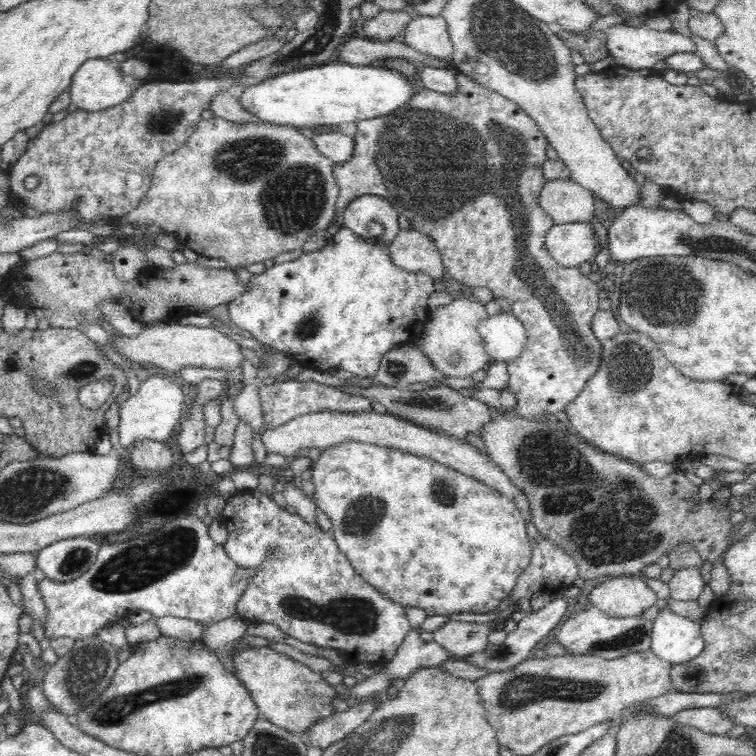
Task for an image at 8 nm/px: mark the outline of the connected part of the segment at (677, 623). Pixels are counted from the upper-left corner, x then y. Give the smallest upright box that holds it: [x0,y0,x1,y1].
[650,608,704,664]

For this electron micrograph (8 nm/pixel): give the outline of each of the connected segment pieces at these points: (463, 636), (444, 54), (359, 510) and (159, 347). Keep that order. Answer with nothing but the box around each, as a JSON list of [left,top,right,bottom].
[[429,620,490,659],[400,15,454,60],[310,442,532,616],[114,321,246,386]]

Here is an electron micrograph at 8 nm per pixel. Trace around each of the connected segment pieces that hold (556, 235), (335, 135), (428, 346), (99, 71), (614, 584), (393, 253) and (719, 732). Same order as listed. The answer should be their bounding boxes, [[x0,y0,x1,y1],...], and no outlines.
[[545,222,600,268],[311,130,355,165],[416,296,492,378],[68,58,134,113],[588,575,656,617],[388,228,446,279],[673,708,736,736]]

